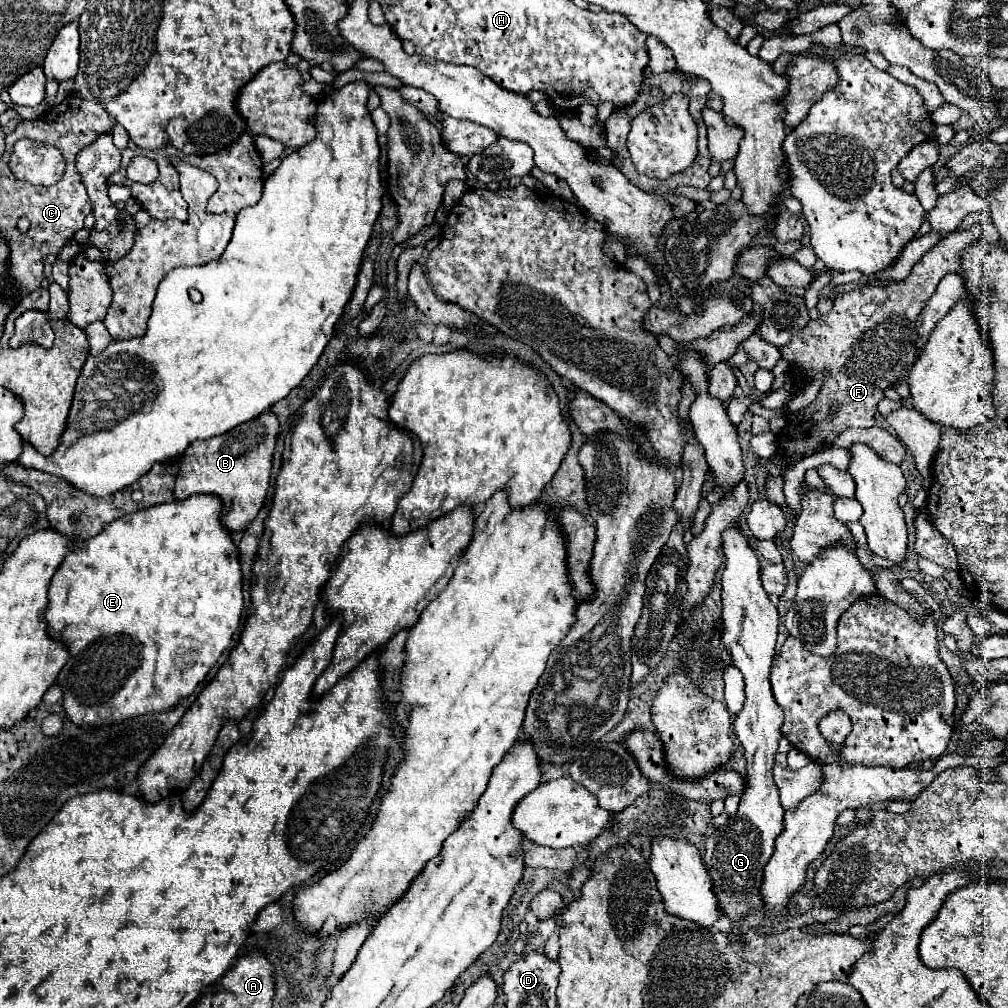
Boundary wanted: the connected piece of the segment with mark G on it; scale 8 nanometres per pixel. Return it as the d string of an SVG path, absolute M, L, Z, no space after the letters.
M729 528L727 534L723 534L723 554L725 554L725 570L723 570L723 634L721 634L721 644L723 648L731 654L733 664L741 670L745 678L745 706L737 714L733 722L733 732L739 738L739 742L745 748L745 758L747 758L747 794L743 794L737 814L727 820L725 826L715 830L709 840L707 840L707 852L703 856L707 870L711 870L711 876L715 878L715 894L719 894L719 902L723 902L723 914L729 916L731 920L743 920L747 914L753 914L761 908L761 896L759 888L763 882L763 868L767 860L773 854L773 842L783 830L783 806L779 804L779 792L771 776L771 768L775 764L775 754L777 754L777 744L783 726L783 710L777 706L773 694L771 694L771 684L769 684L769 674L771 674L771 662L775 656L775 642L777 642L779 615L777 608L769 602L769 596L765 588L761 586L761 572L759 572L759 560L755 552L749 548L747 538L739 534L739 530Z

